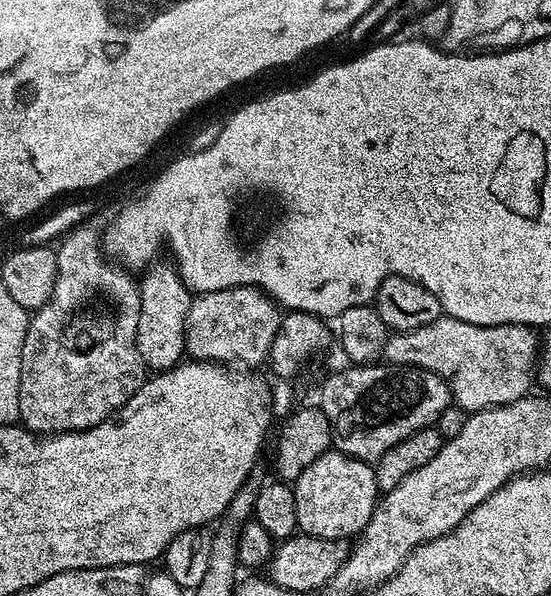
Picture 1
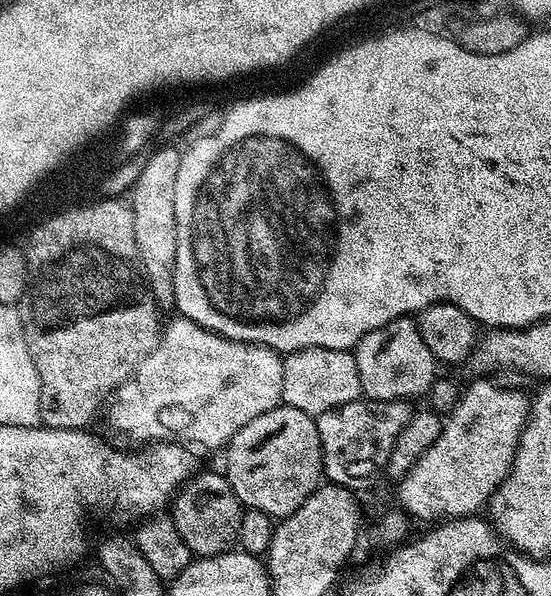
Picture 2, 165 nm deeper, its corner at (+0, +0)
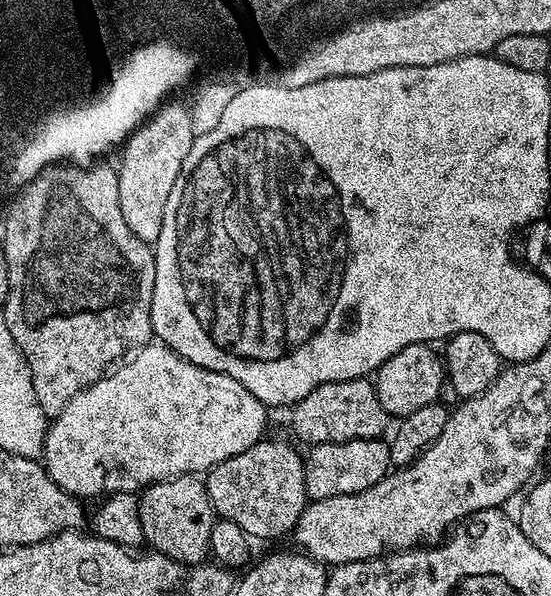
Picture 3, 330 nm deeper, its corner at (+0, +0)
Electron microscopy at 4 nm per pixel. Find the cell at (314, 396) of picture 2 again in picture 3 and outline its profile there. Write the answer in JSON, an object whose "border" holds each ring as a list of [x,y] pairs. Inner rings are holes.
{"border":[[[371,379],[339,380],[323,384],[314,389],[306,398],[291,405],[292,432],[300,440],[305,440],[305,445],[329,444],[330,442],[346,442],[347,440],[379,440],[389,431],[390,417],[386,410],[382,410],[382,402],[378,402],[375,383]]]}

